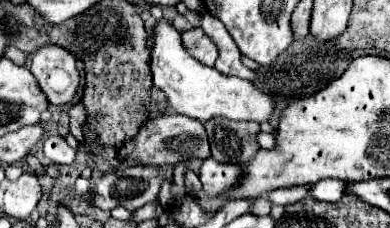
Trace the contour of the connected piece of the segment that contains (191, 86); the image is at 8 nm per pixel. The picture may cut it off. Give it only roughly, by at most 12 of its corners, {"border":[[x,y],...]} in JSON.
{"border":[[155,27],[153,85],[175,113],[269,121],[273,99]]}

